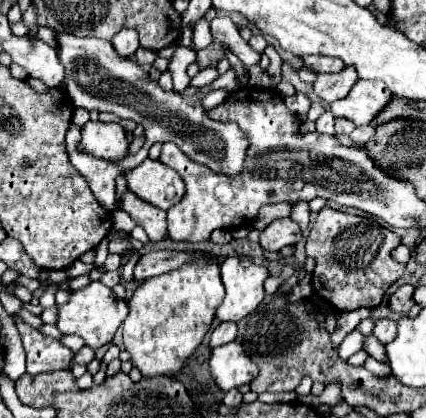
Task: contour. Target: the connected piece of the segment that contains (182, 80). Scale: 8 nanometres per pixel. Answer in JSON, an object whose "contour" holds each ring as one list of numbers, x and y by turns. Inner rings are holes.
{"contour":[[176,46,174,54,170,58,170,64,168,64,168,70,172,74,172,82,174,82,174,90,176,92,182,92,188,86,190,78,186,76,186,68,194,60,196,60,196,52,194,50,190,50,186,46]]}

